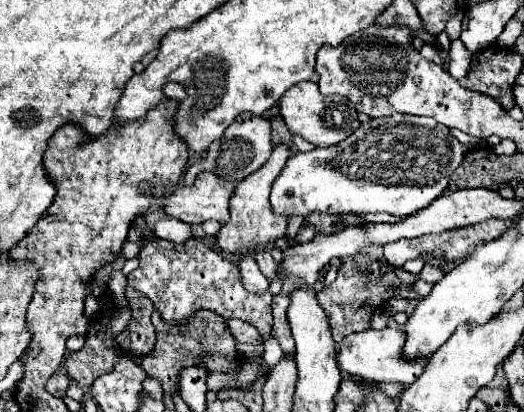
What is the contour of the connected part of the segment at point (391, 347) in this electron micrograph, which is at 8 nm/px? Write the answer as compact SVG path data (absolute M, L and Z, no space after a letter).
M369 328L367 332L355 332L351 336L345 336L339 342L337 364L339 364L341 372L349 374L355 380L363 380L363 382L399 382L399 384L409 386L423 372L423 364L427 360L409 360L409 362L403 360L401 358L403 342L405 342L405 332L395 330L395 328L383 328L383 330Z

